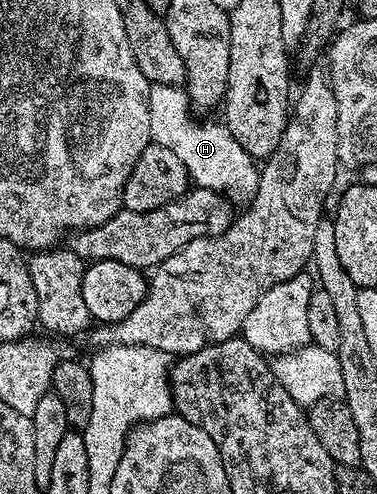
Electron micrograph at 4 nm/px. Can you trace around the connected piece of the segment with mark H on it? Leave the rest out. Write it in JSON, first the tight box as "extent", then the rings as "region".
{"extent":[148,83,260,197],"region":[[[151,83],[149,87],[149,93],[148,93],[148,110],[150,112],[150,142],[154,145],[159,145],[168,148],[170,151],[174,151],[175,155],[178,155],[179,159],[183,160],[183,165],[187,167],[188,175],[190,177],[190,180],[198,187],[203,189],[209,189],[213,192],[218,192],[222,195],[230,195],[229,193],[233,195],[237,195],[239,197],[243,197],[246,195],[246,197],[252,196],[253,193],[257,190],[258,185],[258,179],[260,177],[260,170],[258,169],[258,166],[256,165],[256,162],[254,161],[254,158],[252,158],[249,153],[247,153],[245,150],[243,150],[243,147],[239,147],[239,141],[235,139],[234,136],[231,135],[231,131],[226,128],[224,125],[224,122],[217,121],[217,123],[197,123],[191,115],[193,115],[191,106],[189,103],[189,95],[188,92],[182,87],[177,85],[171,85],[171,84],[155,84]]]}

